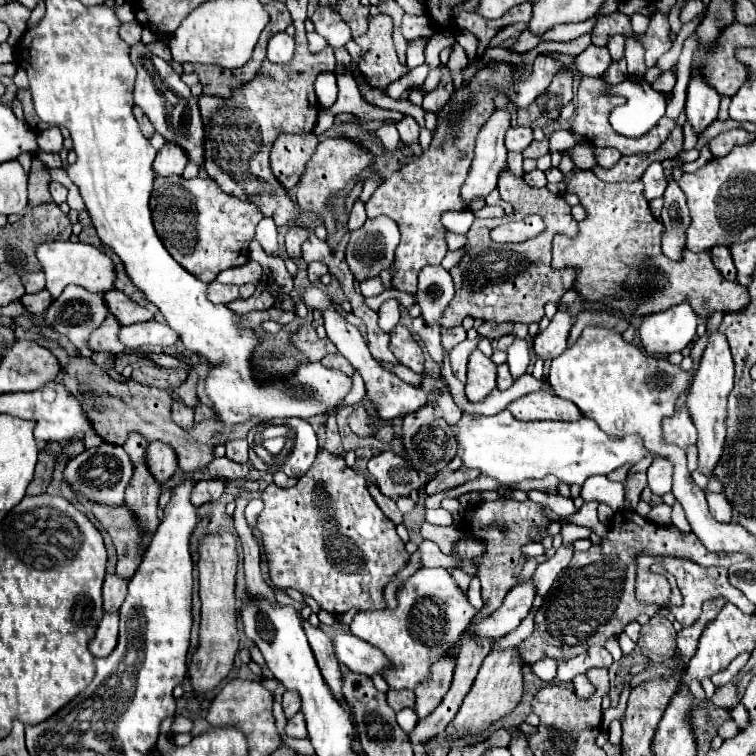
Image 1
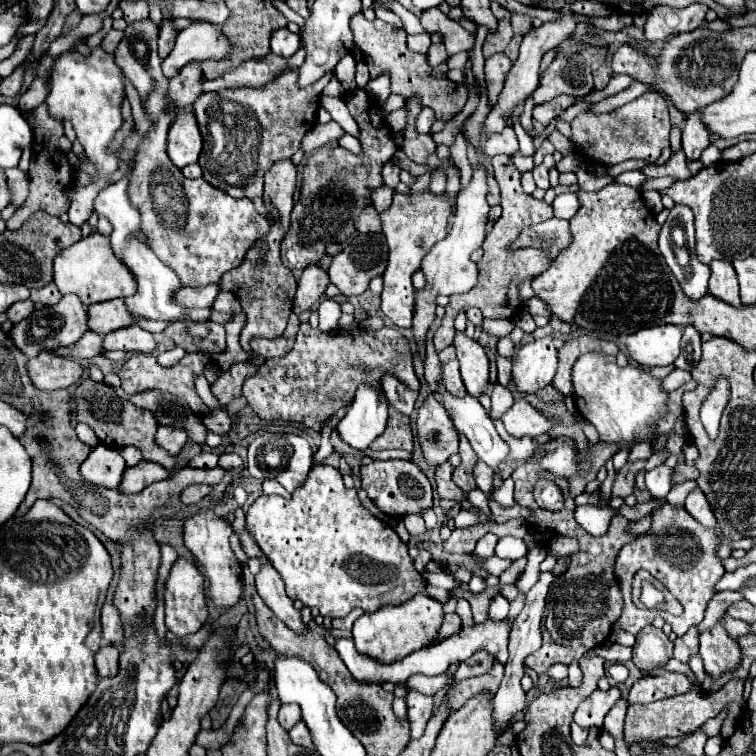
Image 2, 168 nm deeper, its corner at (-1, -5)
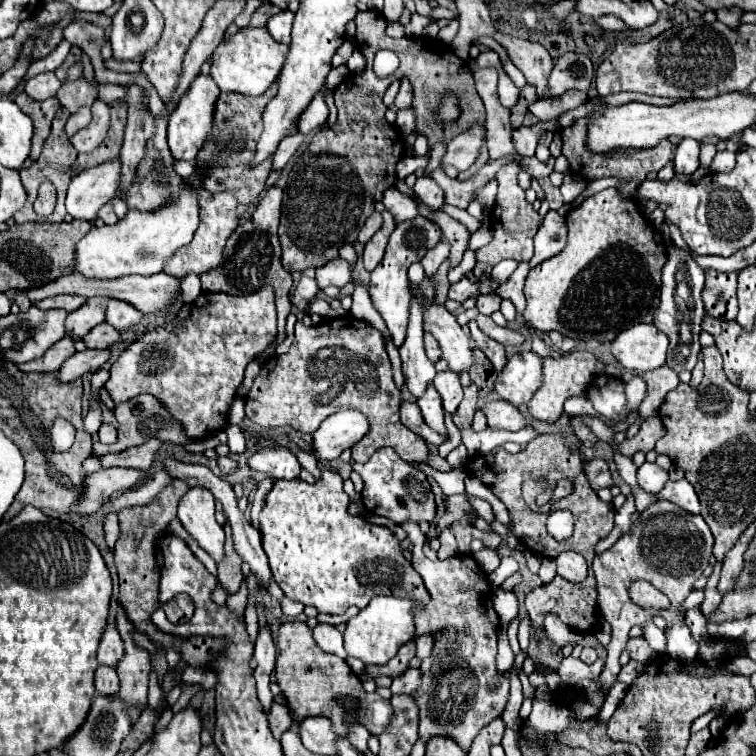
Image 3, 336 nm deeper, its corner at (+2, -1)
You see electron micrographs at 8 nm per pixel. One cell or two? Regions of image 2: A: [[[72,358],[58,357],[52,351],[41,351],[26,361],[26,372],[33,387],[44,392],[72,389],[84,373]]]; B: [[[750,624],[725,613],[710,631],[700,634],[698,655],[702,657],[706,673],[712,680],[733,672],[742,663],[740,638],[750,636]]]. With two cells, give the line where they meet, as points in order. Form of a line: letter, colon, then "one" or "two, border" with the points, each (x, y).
A: one
B: two, border (718, 624), (731, 639), (737, 642)

